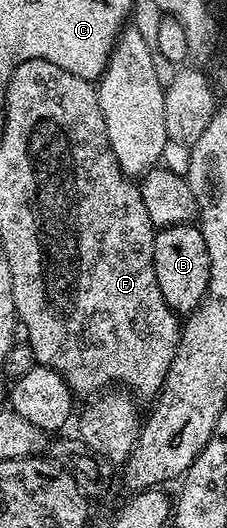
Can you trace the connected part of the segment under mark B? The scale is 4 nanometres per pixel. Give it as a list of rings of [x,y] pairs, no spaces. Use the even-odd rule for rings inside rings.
[[[200,225],[160,227],[153,236],[153,267],[159,292],[163,292],[163,300],[167,300],[173,313],[178,316],[192,314],[207,292],[211,272],[207,244],[201,235]]]

